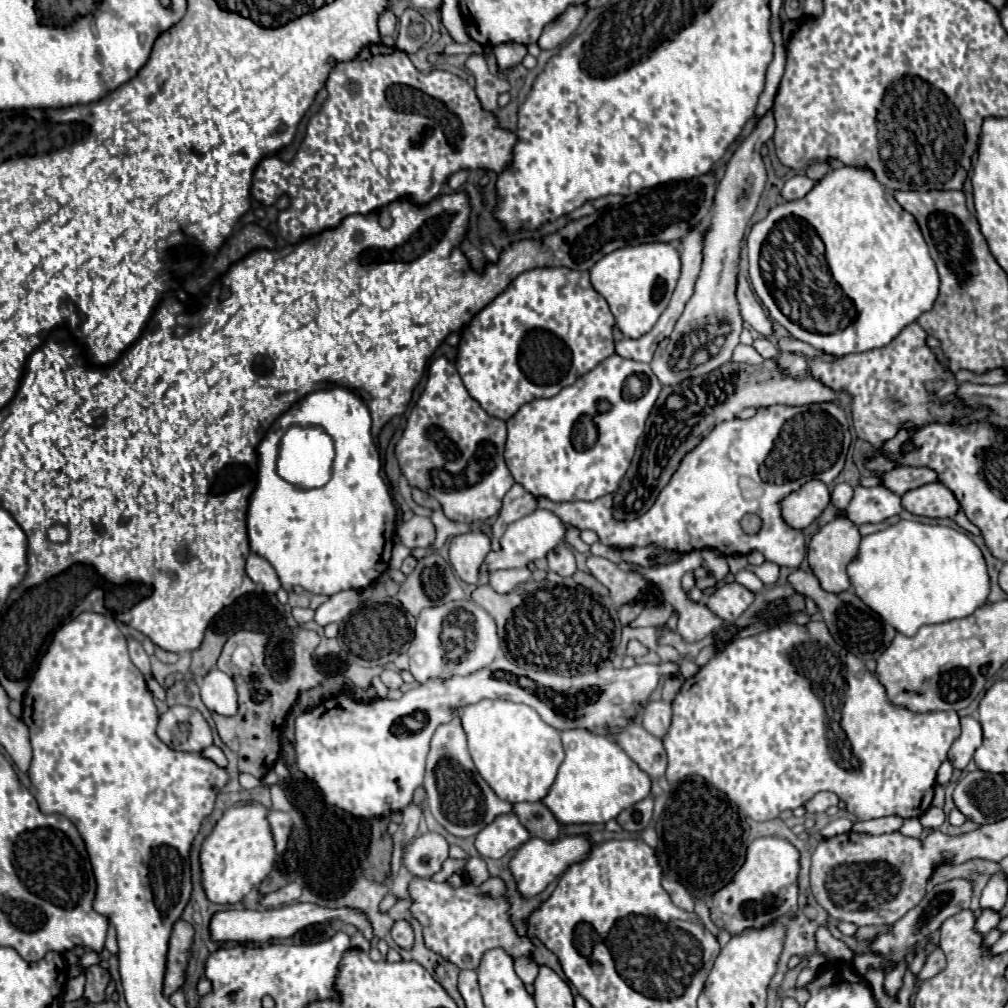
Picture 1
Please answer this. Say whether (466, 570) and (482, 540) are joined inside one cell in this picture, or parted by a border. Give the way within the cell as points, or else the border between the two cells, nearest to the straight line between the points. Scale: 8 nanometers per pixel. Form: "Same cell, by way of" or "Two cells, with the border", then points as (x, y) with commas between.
Same cell, by way of (468, 553)

